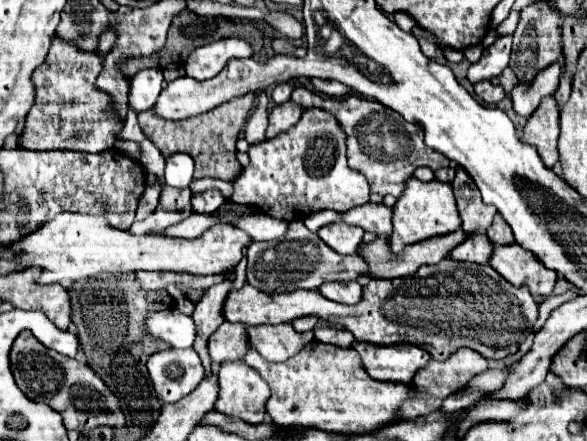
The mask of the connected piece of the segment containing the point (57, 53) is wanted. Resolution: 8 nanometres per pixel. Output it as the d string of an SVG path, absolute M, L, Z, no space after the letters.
M111 26L99 34L97 50L83 50L61 36L53 36L45 62L31 76L35 82L35 102L27 114L19 146L29 150L81 152L103 152L115 148L123 120L119 114L115 114L115 110L111 110L111 94L95 86L105 56L115 46L115 42L117 32L111 30Z

